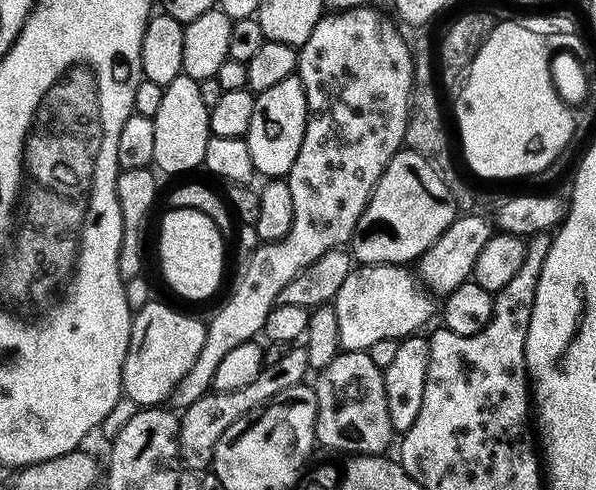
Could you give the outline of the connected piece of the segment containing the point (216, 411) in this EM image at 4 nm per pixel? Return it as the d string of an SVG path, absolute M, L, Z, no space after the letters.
M303 348L286 349L283 360L276 364L266 366L251 384L234 390L213 390L208 394L199 396L195 404L191 404L186 410L180 411L181 424L177 447L179 448L179 462L184 469L205 472L213 465L215 456L215 444L219 444L219 436L235 424L235 420L243 420L247 412L251 412L260 406L266 406L279 392L283 392L292 386L302 385L306 381L305 374L310 373L307 352Z

